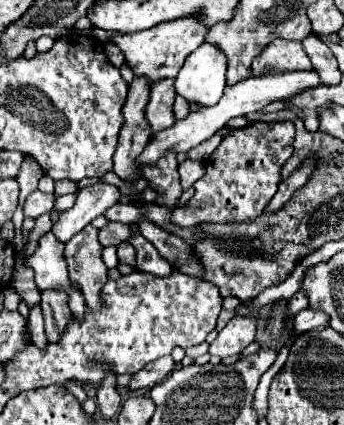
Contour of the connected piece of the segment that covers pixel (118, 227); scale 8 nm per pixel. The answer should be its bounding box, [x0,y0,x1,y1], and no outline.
[99,222,131,246]

